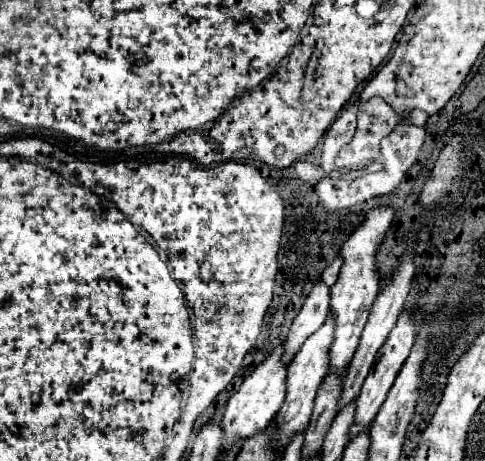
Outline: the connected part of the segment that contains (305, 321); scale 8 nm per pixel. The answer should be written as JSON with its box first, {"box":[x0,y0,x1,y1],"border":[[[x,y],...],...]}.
{"box":[285,279,331,363],"border":[[[321,279],[315,281],[311,293],[307,295],[301,311],[297,313],[297,317],[291,325],[291,333],[287,337],[287,347],[285,347],[285,363],[293,361],[297,349],[305,343],[305,339],[323,325],[327,313],[331,311],[329,293],[331,293],[331,289]]]}

